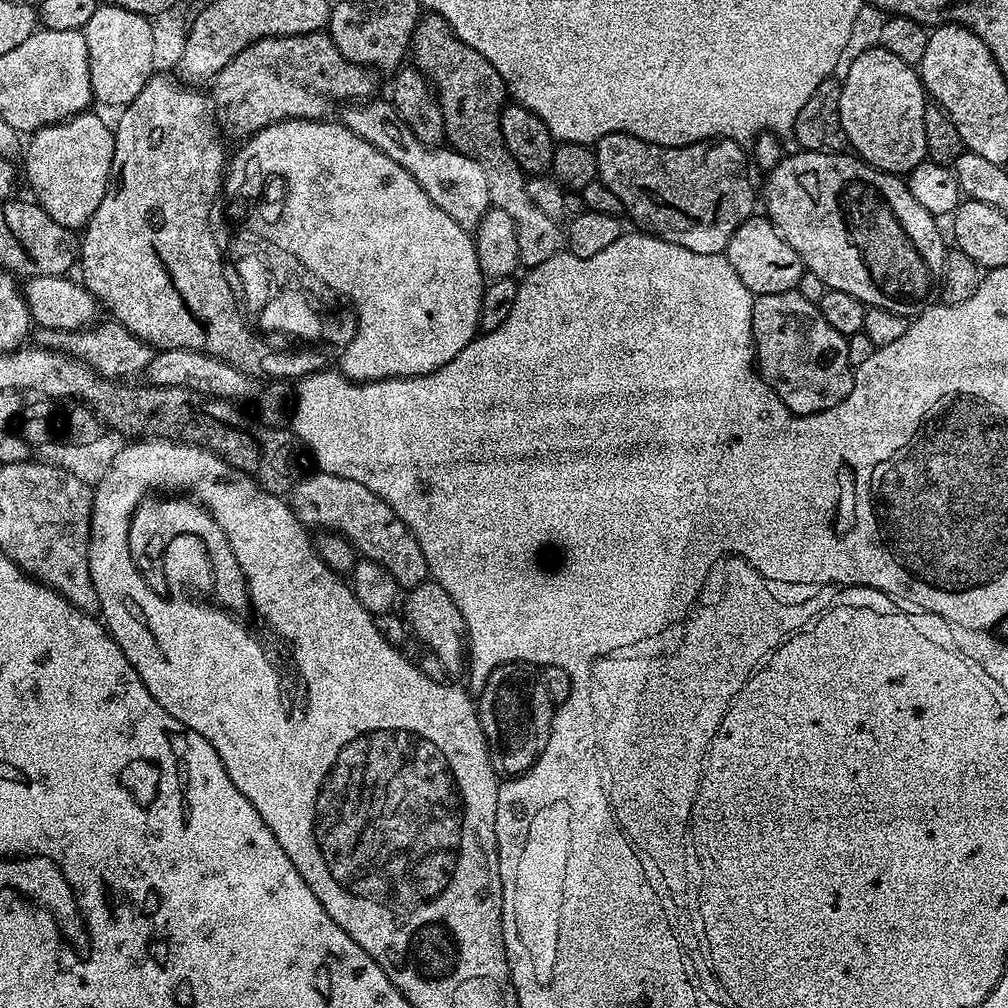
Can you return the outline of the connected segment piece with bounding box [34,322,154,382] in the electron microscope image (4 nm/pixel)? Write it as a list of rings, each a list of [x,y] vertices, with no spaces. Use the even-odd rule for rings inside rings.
[[[115,322],[108,324],[93,323],[86,328],[78,328],[74,332],[58,330],[57,328],[37,327],[34,332],[35,343],[41,348],[50,348],[53,352],[63,352],[66,356],[74,356],[86,366],[90,366],[96,375],[104,377],[105,380],[127,381],[127,376],[136,376],[147,373],[150,362],[154,355],[151,344],[146,344],[126,326]]]

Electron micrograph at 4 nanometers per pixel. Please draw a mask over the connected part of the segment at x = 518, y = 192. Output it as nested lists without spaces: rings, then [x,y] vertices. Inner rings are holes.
[[[435,14],[421,15],[412,35],[410,56],[416,59],[413,60],[415,67],[436,89],[447,143],[462,155],[483,163],[491,203],[514,218],[521,265],[525,269],[537,268],[542,266],[542,262],[550,262],[558,253],[565,251],[565,229],[554,218],[538,210],[528,192],[529,177],[520,169],[518,162],[514,162],[514,154],[510,154],[502,138],[500,114],[510,96],[502,74],[498,74],[498,70],[494,70],[492,63],[478,54],[478,50],[456,37],[450,25]]]

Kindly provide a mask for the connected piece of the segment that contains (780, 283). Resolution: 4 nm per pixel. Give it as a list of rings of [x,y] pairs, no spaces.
[[[753,214],[742,222],[742,226],[738,226],[738,230],[734,230],[726,258],[730,266],[734,266],[734,274],[742,278],[742,286],[746,286],[753,297],[793,291],[806,271],[802,258],[798,258],[798,250],[794,250],[794,246],[790,246],[790,242],[778,234],[776,227],[764,214]]]

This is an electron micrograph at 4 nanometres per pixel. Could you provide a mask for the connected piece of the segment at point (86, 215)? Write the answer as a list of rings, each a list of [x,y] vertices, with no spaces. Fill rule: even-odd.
[[[89,110],[87,112],[81,112],[78,116],[73,116],[72,119],[64,121],[63,124],[51,124],[45,128],[40,128],[37,132],[31,133],[30,139],[32,140],[23,149],[24,152],[24,172],[22,168],[22,176],[28,179],[28,184],[32,187],[32,192],[34,195],[35,203],[39,204],[42,210],[46,212],[54,220],[58,222],[58,225],[66,227],[71,230],[83,229],[84,225],[87,224],[88,220],[94,214],[94,210],[98,210],[98,202],[102,202],[102,198],[106,194],[106,190],[110,186],[110,181],[112,179],[112,163],[114,162],[114,132],[100,116],[95,116],[95,111]]]

